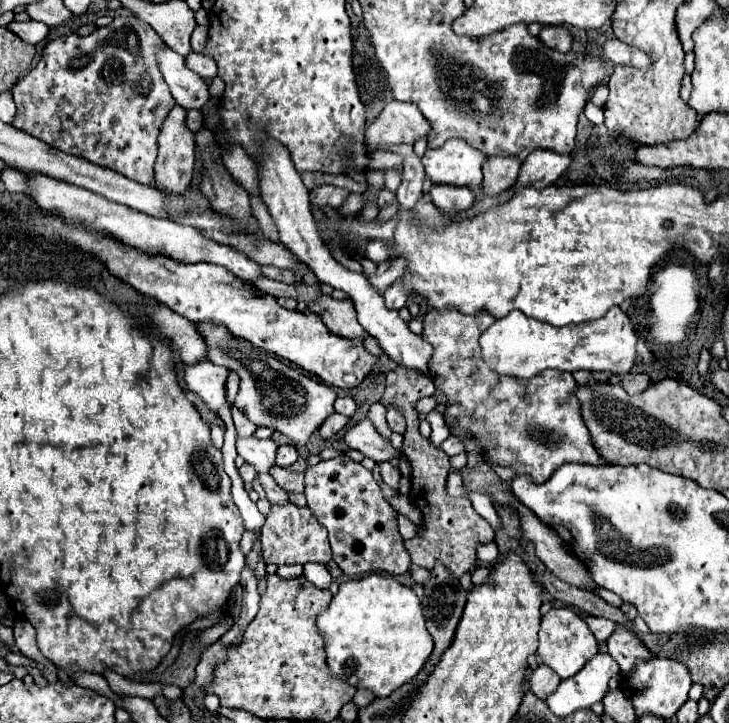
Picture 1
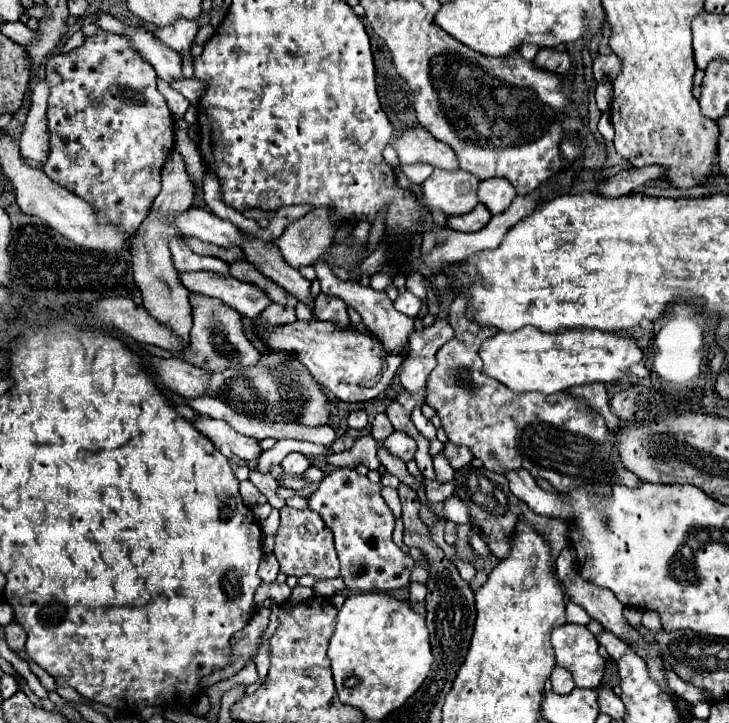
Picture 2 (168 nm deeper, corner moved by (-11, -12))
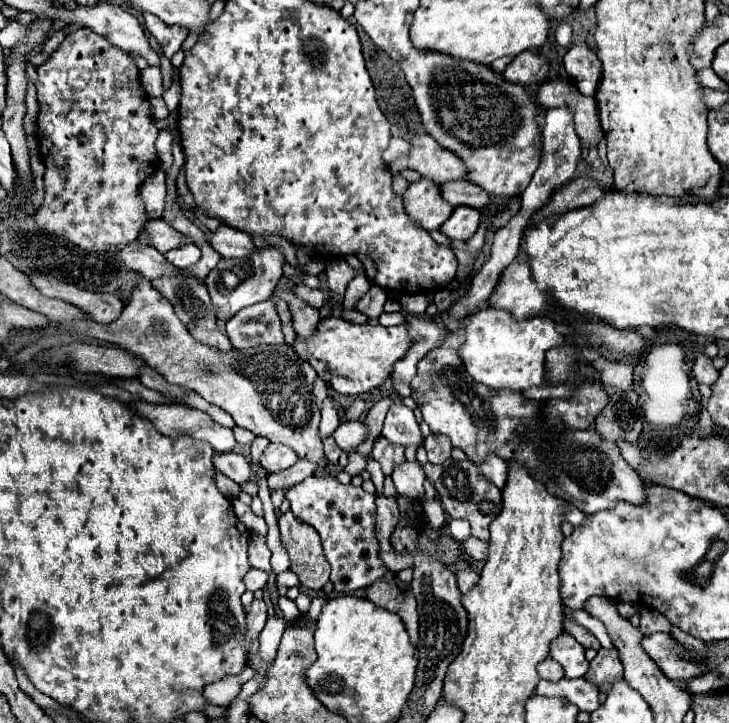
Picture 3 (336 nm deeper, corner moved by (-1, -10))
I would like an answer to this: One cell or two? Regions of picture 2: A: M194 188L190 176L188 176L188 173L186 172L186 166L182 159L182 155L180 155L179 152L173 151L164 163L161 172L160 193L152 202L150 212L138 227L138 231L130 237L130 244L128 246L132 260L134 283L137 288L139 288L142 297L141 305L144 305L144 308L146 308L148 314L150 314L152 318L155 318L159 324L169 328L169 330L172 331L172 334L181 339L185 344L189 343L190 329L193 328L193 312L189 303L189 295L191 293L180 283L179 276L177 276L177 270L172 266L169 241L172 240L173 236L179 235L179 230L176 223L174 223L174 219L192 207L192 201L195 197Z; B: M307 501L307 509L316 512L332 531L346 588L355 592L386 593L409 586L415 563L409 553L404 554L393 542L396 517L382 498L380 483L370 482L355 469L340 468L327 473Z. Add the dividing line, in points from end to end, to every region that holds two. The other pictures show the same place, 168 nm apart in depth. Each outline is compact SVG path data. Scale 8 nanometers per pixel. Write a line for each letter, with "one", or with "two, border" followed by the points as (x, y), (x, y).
A: one
B: one

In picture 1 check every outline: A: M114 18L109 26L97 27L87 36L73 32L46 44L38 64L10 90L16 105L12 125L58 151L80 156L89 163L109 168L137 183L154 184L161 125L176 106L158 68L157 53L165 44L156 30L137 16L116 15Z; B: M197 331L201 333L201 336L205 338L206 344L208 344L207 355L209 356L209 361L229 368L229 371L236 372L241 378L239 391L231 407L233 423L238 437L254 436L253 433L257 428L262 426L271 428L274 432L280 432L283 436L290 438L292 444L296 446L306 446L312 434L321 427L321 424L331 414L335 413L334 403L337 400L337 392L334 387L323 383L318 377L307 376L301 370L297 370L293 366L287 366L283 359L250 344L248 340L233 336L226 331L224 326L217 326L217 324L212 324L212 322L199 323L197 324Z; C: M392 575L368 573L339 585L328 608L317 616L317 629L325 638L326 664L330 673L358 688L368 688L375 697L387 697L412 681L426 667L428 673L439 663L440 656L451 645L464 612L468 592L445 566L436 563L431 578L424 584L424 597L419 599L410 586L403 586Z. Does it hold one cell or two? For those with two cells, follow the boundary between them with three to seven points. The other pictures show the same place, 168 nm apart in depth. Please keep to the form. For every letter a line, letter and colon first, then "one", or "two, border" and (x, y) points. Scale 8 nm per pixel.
A: one
B: two, border (232, 406), (234, 405), (239, 408), (258, 426)
C: two, border (420, 599), (425, 626), (433, 640), (432, 652), (427, 658), (425, 665)

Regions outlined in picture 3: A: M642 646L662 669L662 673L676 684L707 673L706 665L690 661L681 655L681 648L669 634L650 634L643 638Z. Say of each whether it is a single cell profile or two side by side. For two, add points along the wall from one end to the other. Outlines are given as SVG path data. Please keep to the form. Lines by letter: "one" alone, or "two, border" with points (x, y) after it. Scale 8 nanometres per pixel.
A: one

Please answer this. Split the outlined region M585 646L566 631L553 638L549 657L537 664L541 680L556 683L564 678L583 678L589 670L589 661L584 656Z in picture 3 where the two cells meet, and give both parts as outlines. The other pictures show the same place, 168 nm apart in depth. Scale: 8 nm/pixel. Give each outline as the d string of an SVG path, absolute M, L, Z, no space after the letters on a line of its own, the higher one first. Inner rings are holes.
M566 631L553 638L549 657L558 662L564 669L565 678L583 678L589 670L589 661L584 656L585 646L577 642Z
M552 657L537 664L537 673L541 680L552 683L561 682L565 678L564 669Z

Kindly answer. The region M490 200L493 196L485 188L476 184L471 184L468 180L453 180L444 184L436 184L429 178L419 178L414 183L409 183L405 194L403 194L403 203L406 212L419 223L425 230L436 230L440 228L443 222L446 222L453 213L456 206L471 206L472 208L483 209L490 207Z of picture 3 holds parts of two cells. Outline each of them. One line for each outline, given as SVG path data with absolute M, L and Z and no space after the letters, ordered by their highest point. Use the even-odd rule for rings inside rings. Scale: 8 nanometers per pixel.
M423 177L409 183L403 194L403 203L415 223L429 231L439 229L454 210L454 206L443 198L441 184Z
M453 180L441 185L442 196L451 206L471 206L483 209L490 207L493 196L485 188L471 184L468 180Z

